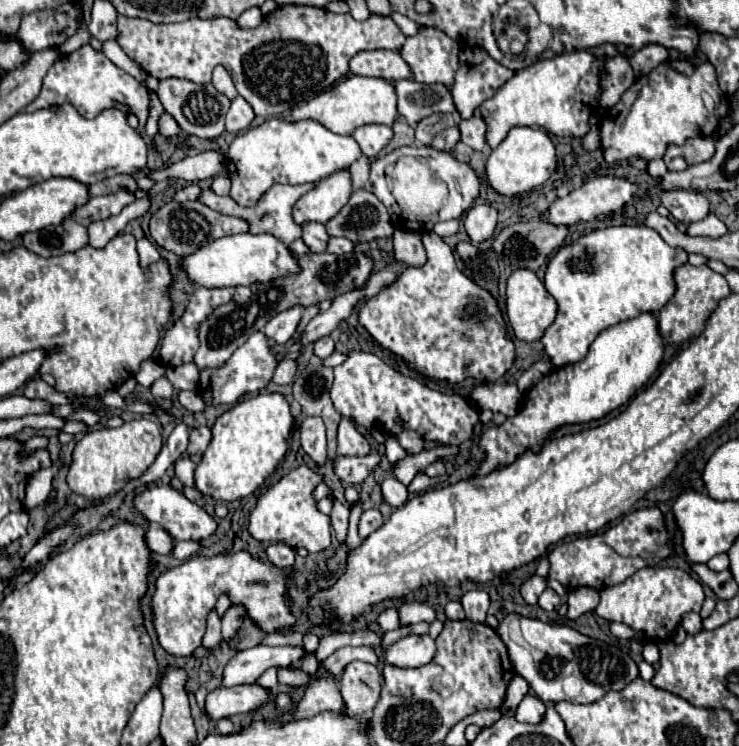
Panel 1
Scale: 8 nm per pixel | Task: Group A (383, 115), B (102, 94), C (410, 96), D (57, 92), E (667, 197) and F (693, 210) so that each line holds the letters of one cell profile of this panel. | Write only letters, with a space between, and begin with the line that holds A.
A
B D
C
E F

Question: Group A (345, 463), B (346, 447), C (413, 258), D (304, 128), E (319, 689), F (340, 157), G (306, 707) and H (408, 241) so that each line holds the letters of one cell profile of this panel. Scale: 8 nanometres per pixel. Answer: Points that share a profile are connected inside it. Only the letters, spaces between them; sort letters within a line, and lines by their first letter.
A
B
C H
D F
E G

